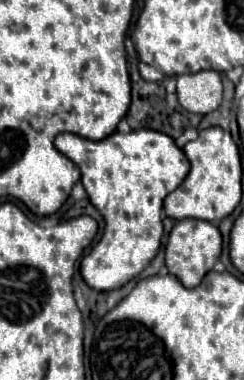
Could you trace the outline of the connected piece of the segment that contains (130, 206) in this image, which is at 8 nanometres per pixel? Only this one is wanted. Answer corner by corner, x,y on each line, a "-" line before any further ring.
133,130
127,134
113,132
111,136
93,142
81,138
77,134
59,134
55,138
55,148
73,160
81,170
81,182
91,204
101,212
105,218
105,232
101,240
91,248
91,252
81,260
81,276
85,284
93,290
115,290
133,280
141,270
149,266
161,246
161,212
163,200
169,192
173,192
189,172
189,160
185,158
183,150
175,146
173,138
155,130

